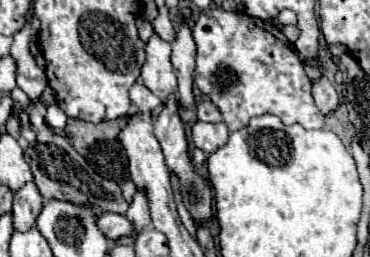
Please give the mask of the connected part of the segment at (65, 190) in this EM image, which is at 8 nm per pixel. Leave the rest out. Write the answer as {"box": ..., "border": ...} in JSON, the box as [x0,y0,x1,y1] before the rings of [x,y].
{"box":[24,127,126,215],"border":[[[44,127],[38,129],[38,143],[34,147],[28,147],[24,151],[26,163],[30,163],[30,171],[34,175],[34,183],[44,199],[66,199],[72,203],[88,203],[92,207],[98,207],[100,211],[114,211],[124,215],[126,213],[126,201],[122,199],[118,183],[100,177],[82,155],[76,153],[72,143],[56,135]]]}

